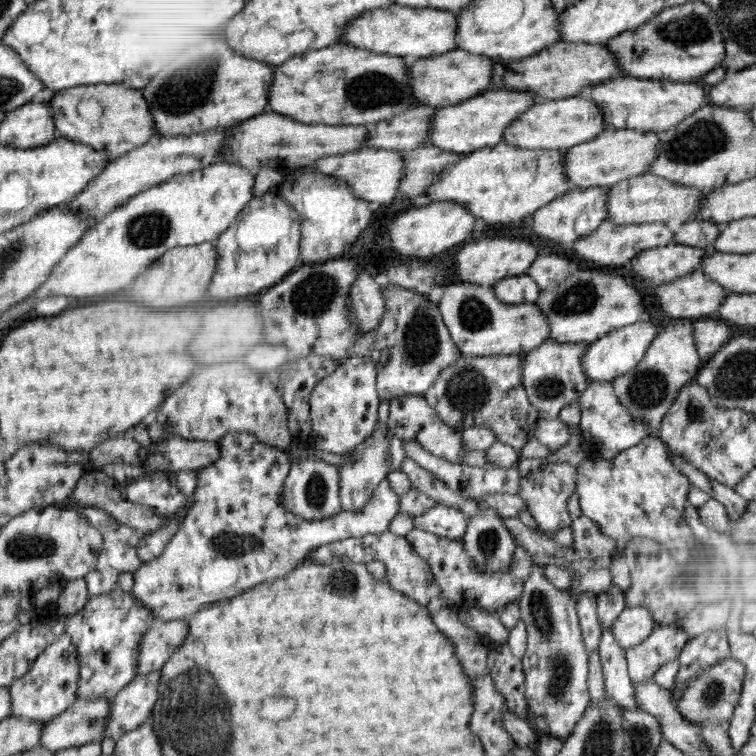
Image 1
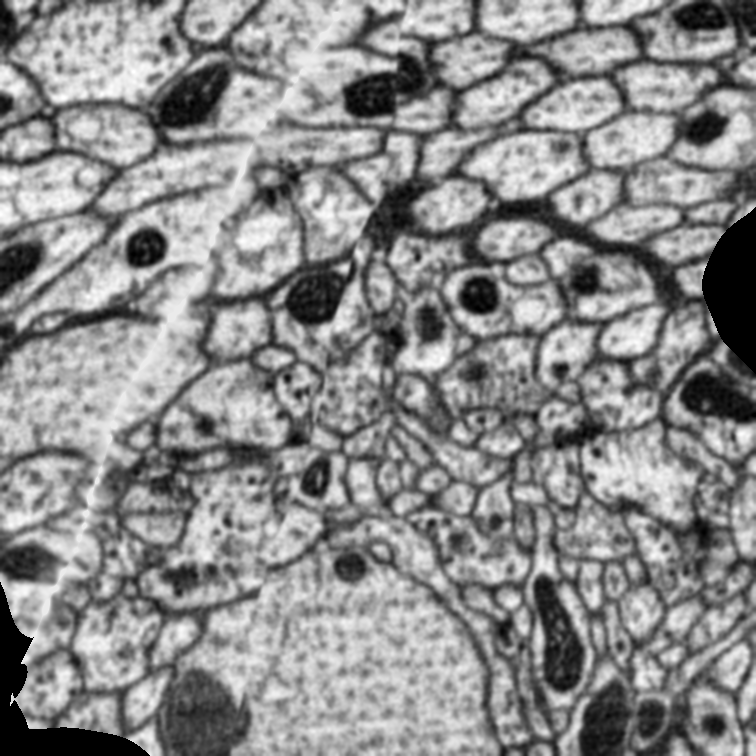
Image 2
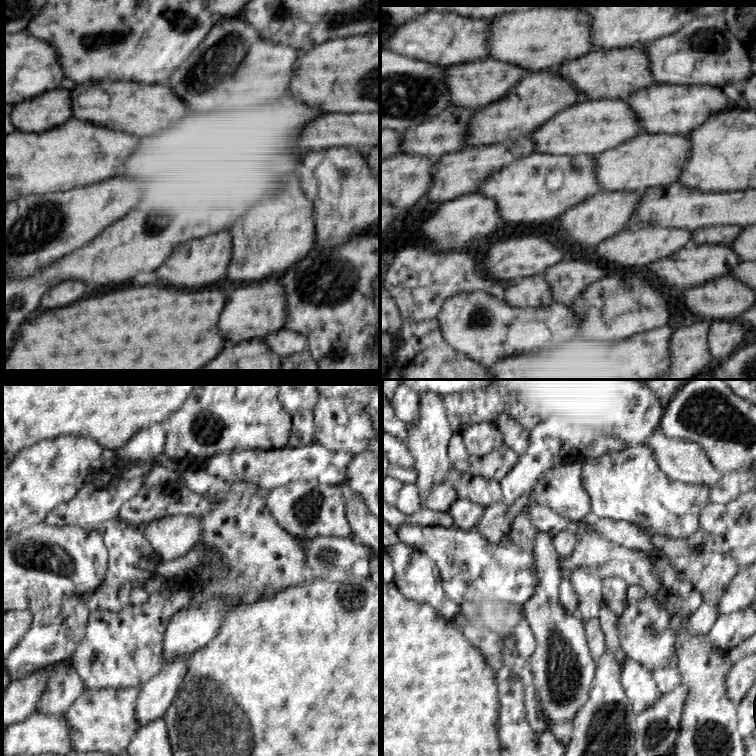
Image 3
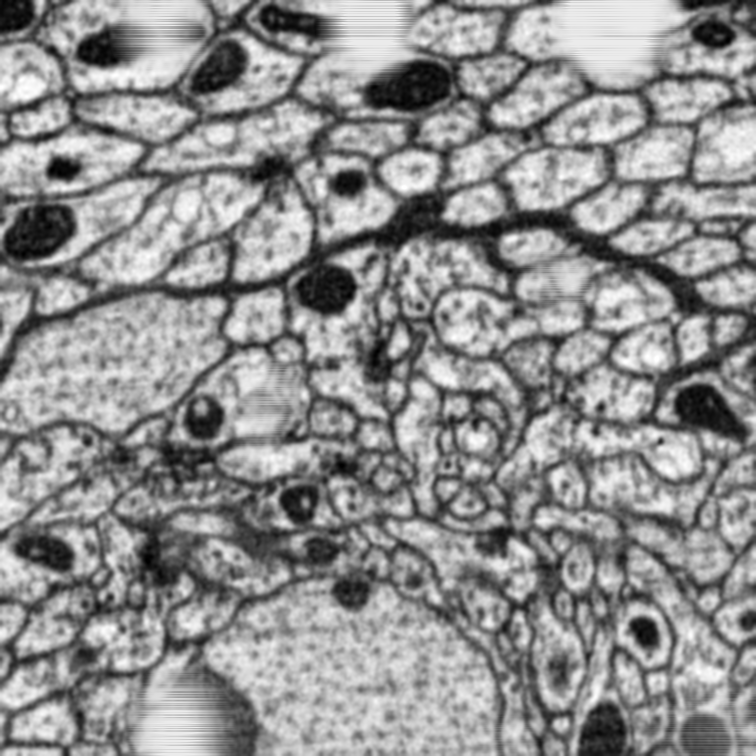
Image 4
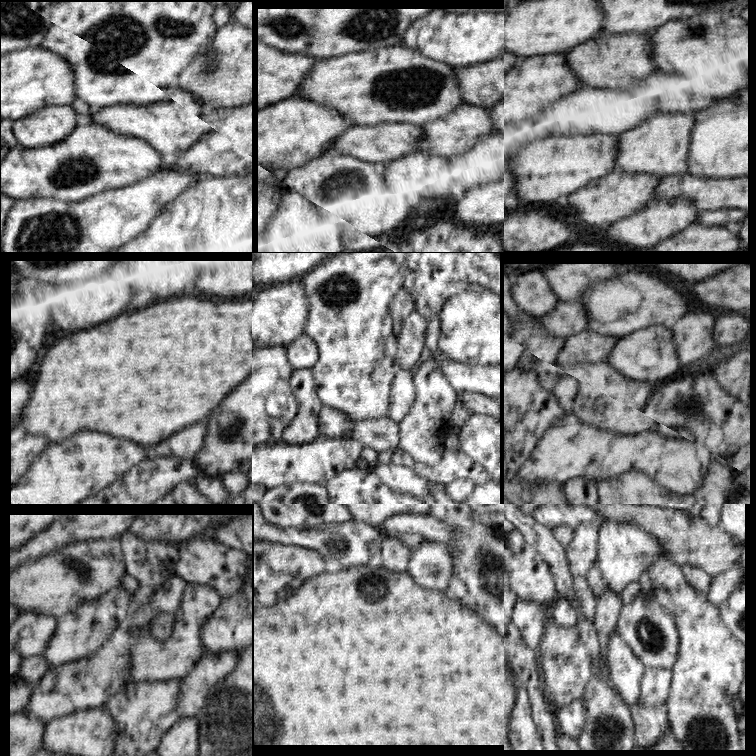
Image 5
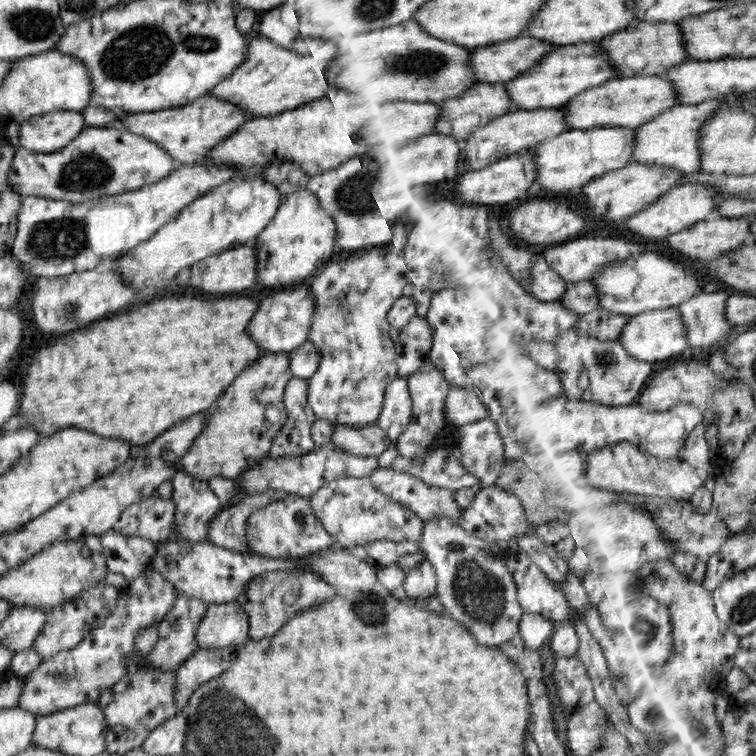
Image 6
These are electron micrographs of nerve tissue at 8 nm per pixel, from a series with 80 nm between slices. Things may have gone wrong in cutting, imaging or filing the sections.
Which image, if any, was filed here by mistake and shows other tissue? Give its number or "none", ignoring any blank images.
none

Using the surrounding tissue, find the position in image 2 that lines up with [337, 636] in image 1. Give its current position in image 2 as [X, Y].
[342, 619]

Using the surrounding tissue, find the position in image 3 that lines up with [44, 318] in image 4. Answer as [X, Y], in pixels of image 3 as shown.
[49, 309]

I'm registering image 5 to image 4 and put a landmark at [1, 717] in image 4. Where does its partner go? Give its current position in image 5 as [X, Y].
[25, 731]

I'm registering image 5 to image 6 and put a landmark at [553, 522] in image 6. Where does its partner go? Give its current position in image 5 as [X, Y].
[550, 506]

